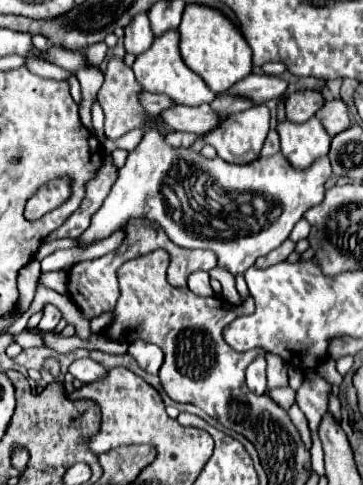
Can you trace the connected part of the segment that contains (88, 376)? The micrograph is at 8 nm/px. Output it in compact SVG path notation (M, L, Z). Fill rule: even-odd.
M80 358L74 361L68 368L68 372L78 378L80 382L84 384L90 384L90 382L96 382L100 380L102 376L106 376L106 368L102 368L98 362L90 360L90 358Z

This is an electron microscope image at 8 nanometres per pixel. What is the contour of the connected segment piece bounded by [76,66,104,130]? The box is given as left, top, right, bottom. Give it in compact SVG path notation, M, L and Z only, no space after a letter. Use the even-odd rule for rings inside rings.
M90 66L90 68L84 68L84 70L78 70L76 72L76 78L80 80L80 90L82 90L82 100L80 100L80 118L84 122L84 126L88 130L92 130L92 116L90 116L90 110L92 110L92 104L96 100L96 92L100 90L102 86L102 72L98 66Z

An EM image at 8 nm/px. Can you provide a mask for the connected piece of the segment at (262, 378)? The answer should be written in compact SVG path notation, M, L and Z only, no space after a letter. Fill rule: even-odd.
M258 356L246 370L246 384L254 394L266 392L266 358Z

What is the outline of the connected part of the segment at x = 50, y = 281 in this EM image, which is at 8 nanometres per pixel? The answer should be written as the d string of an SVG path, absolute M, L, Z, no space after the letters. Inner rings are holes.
M42 272L40 284L60 294L66 294L66 272Z

